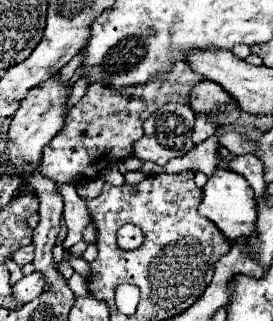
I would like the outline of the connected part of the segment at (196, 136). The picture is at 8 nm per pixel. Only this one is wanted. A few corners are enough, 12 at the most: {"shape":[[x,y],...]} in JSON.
{"shape":[[197,116],[193,144],[215,134],[215,126],[205,116]]}

